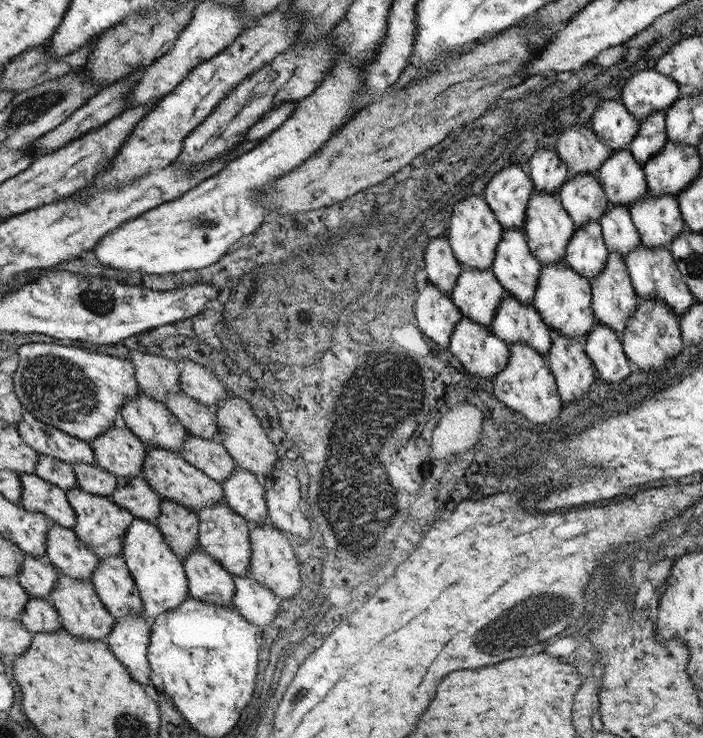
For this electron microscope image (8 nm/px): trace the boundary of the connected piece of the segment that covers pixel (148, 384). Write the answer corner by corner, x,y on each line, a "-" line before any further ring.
129,352
127,360
133,364
133,378
143,390
143,396
165,404
169,394
177,394
179,370
165,356
155,356
151,352

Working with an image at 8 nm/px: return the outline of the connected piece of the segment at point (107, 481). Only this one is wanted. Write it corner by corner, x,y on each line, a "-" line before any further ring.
75,462
71,464
71,468
73,468
73,474
77,476
77,486
83,488
83,492
111,498
111,494
119,488
117,480
111,474
107,474
103,468
99,468
97,464

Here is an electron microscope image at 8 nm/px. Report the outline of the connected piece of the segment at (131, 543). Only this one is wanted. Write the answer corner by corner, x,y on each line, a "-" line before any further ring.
143,518
133,520
131,528
125,534
121,558
125,560
127,570
131,572
139,588
145,614
149,618
155,618
157,614
163,614
171,608
177,608
187,600
189,582
185,582
187,574
183,574
183,566
179,562
181,558
177,558
177,554
171,552
171,546
165,542
165,536
157,530
155,522
147,522

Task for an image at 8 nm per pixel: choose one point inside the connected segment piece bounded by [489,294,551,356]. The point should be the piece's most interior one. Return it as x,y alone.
514,322

